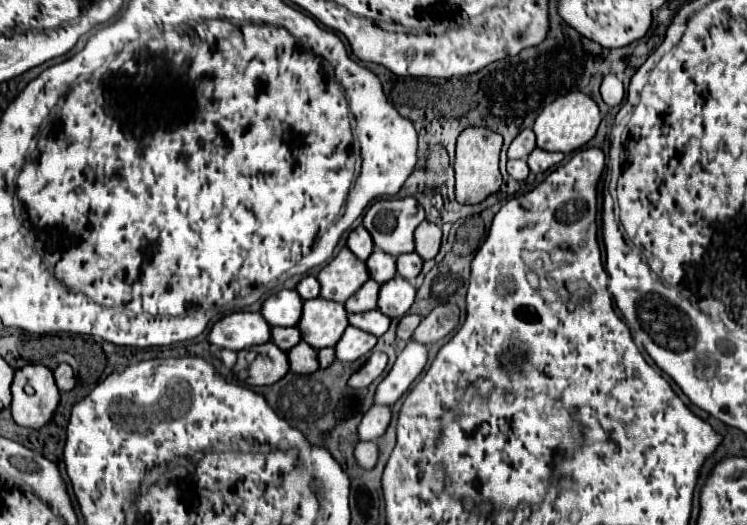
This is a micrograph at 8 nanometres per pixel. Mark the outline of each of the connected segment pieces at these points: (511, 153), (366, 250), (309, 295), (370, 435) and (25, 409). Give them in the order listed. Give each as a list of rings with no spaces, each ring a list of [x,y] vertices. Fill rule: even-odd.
[[[523,129],[509,145],[507,157],[509,159],[525,159],[535,149],[535,135],[531,129]]]
[[[359,225],[355,231],[351,231],[351,235],[349,235],[349,239],[347,239],[347,247],[349,247],[359,259],[367,261],[369,255],[373,253],[373,239],[371,239],[369,231],[367,231],[363,225]]]
[[[309,275],[309,277],[303,277],[303,279],[299,281],[297,291],[299,291],[299,295],[301,295],[303,299],[315,299],[315,297],[319,297],[321,285],[319,285],[319,281],[317,281],[315,277]]]
[[[373,405],[359,425],[359,439],[361,441],[375,441],[379,439],[391,421],[391,407],[387,405]]]
[[[27,365],[15,371],[11,391],[13,419],[21,427],[43,427],[59,405],[59,389],[53,373],[45,365]],[[25,387],[31,387],[33,395],[25,393]]]

